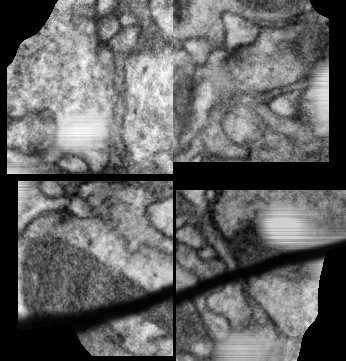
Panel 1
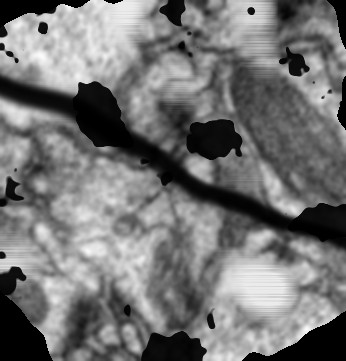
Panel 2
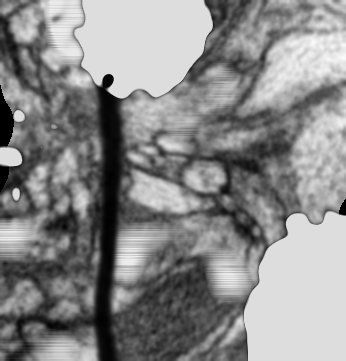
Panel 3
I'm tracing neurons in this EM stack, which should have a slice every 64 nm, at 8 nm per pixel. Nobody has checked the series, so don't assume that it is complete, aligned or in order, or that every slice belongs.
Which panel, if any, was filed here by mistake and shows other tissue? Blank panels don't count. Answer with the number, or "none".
none

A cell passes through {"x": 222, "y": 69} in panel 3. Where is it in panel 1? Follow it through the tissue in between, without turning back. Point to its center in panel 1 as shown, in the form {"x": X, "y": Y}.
{"x": 282, "y": 105}

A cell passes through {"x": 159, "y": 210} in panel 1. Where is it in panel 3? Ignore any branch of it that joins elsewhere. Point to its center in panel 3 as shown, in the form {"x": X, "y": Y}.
{"x": 161, "y": 194}

